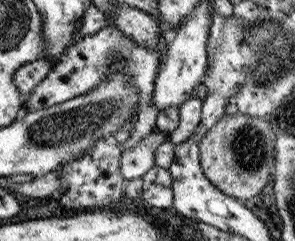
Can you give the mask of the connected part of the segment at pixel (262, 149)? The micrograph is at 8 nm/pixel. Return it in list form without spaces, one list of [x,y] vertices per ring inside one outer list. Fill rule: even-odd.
[[[241,113],[223,115],[203,137],[199,145],[199,161],[206,178],[218,190],[239,200],[248,200],[260,194],[272,180],[276,140],[270,132],[267,118]]]

